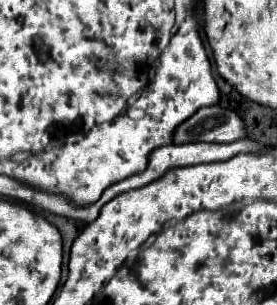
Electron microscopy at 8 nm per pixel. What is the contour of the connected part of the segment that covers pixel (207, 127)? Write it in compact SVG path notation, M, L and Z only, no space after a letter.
M219 105L199 109L193 117L181 123L175 131L173 143L231 143L247 135L245 121L231 109Z

